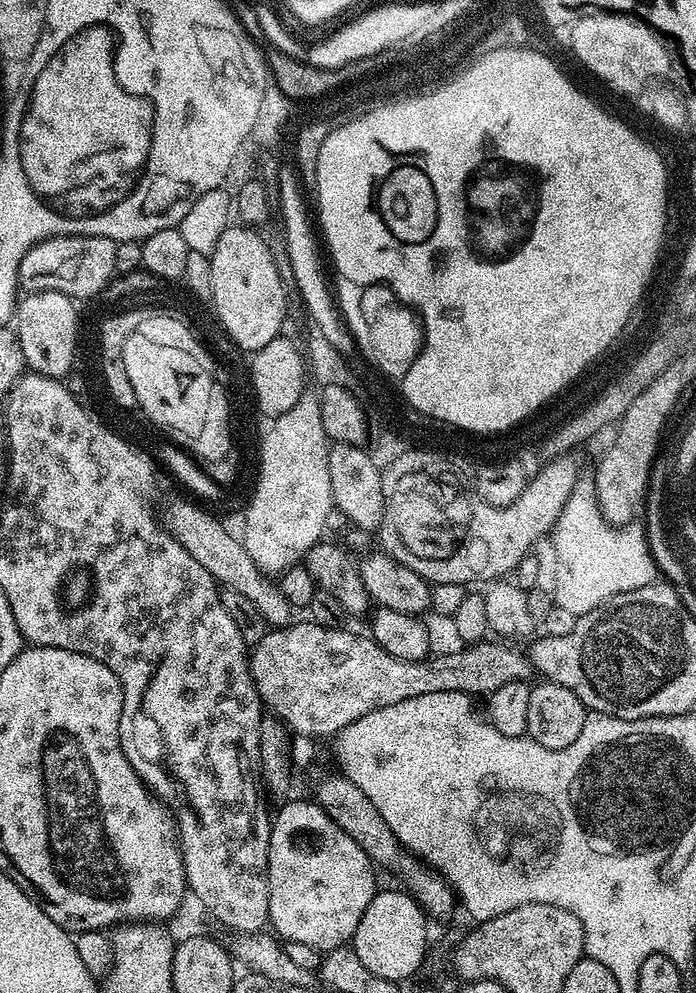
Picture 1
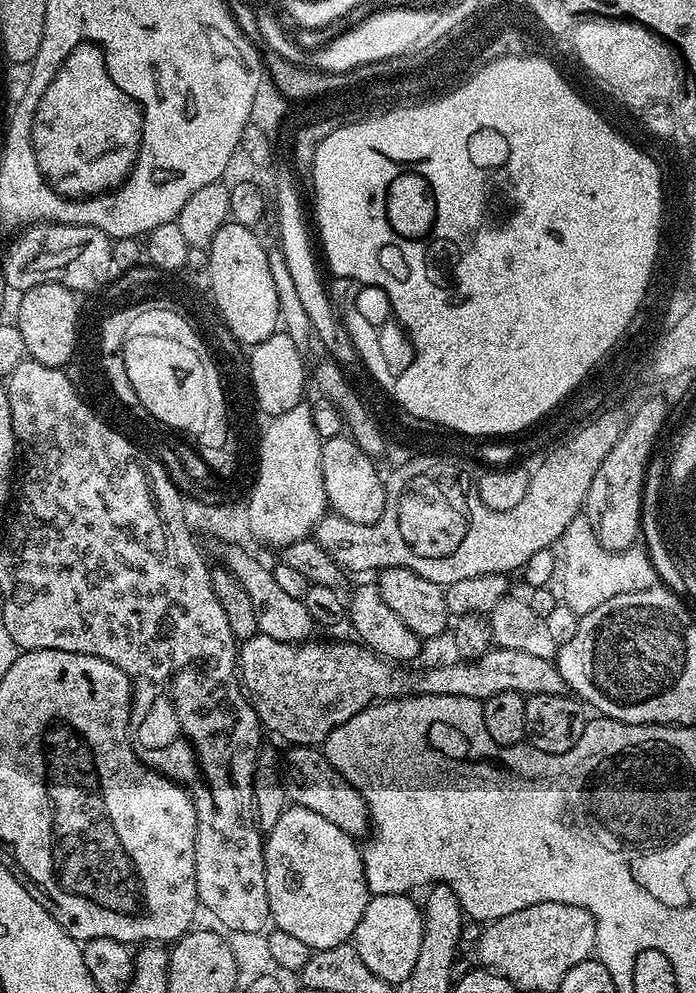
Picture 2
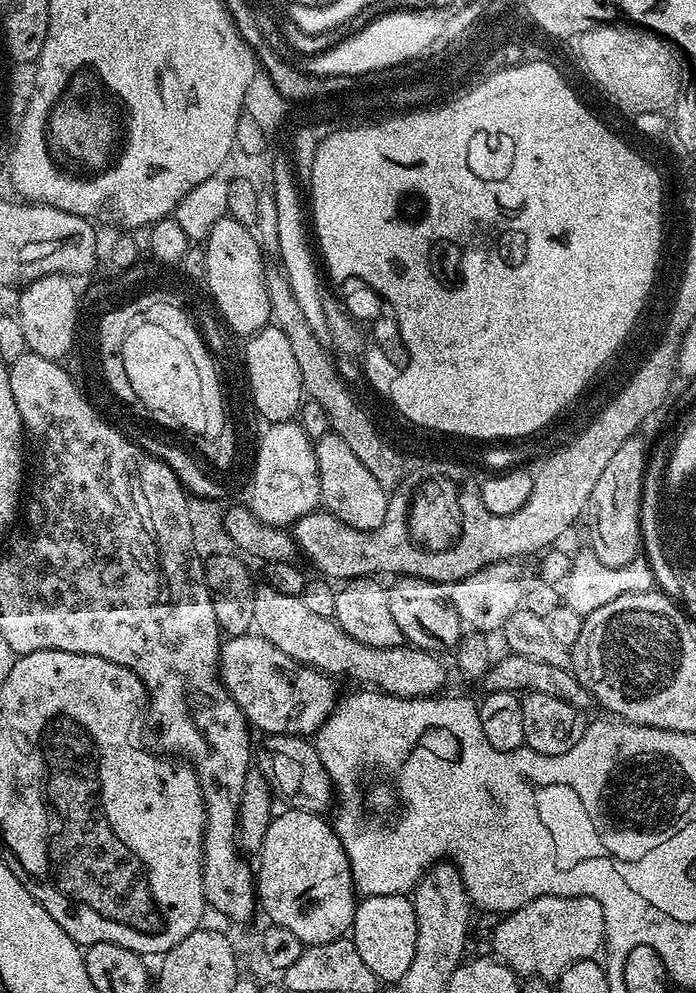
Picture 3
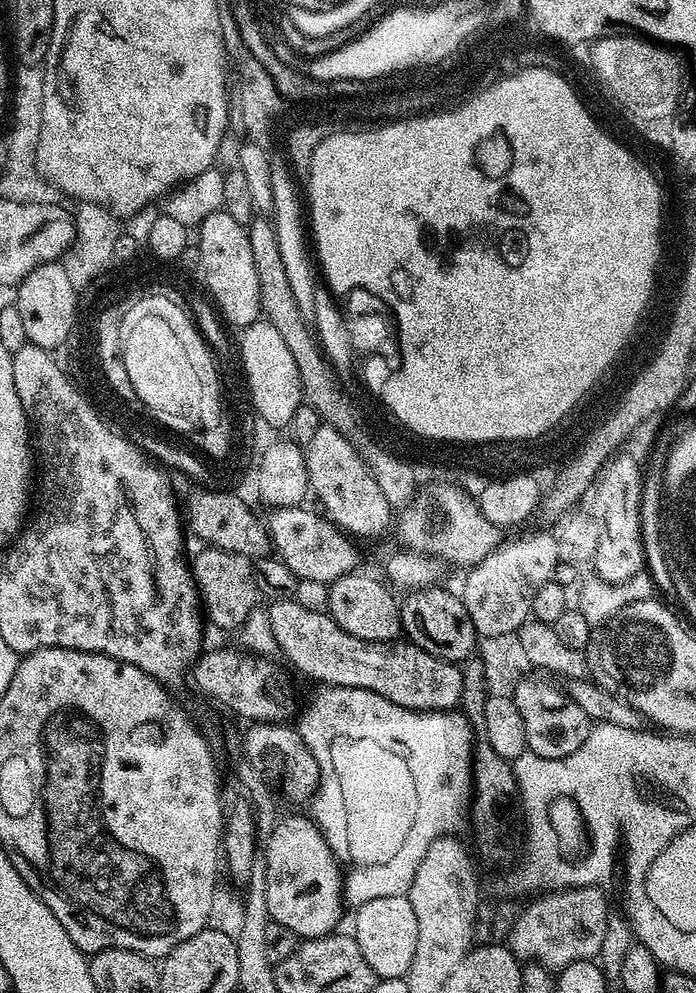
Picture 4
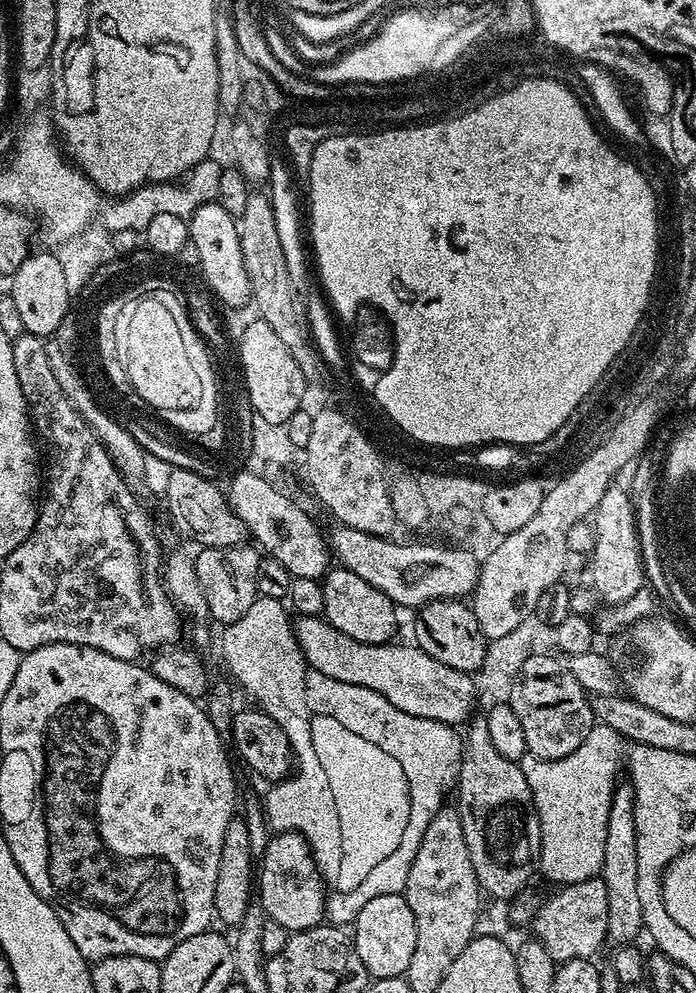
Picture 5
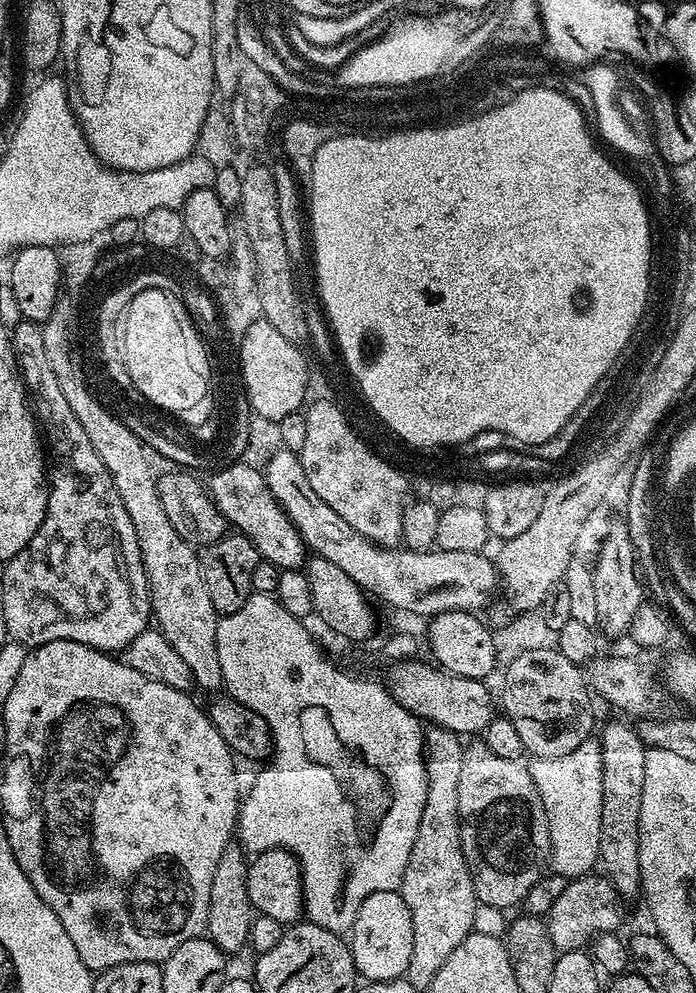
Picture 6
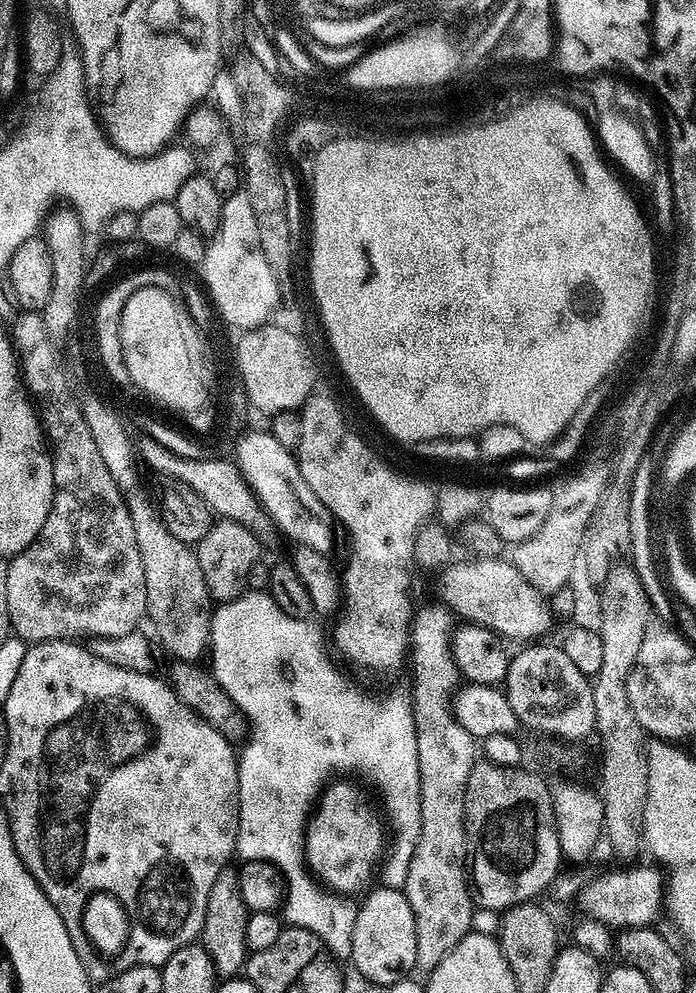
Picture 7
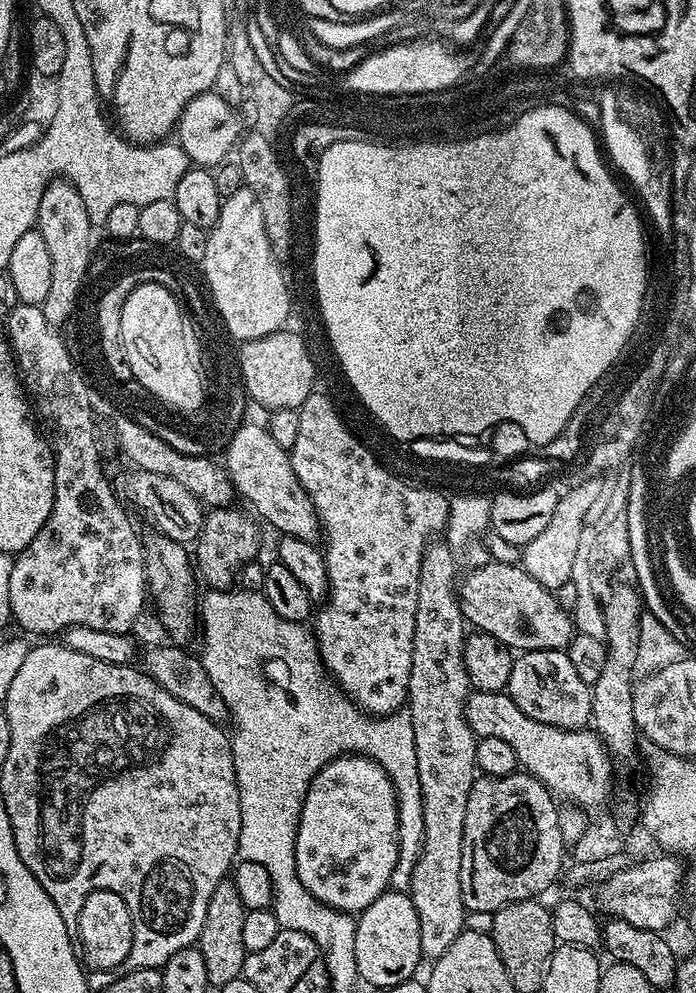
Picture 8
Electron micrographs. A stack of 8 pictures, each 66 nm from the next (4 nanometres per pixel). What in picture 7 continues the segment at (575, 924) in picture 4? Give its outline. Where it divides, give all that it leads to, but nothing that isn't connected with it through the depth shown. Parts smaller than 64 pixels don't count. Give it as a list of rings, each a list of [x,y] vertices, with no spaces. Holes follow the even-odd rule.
[[[624,866],[621,872],[604,872],[601,874],[597,880],[589,879],[583,889],[581,889],[578,895],[578,903],[580,902],[580,908],[585,917],[589,920],[597,920],[598,922],[602,922],[603,924],[607,924],[609,928],[613,930],[623,930],[625,928],[647,928],[649,925],[653,923],[652,919],[655,918],[656,915],[661,915],[662,912],[662,895],[663,895],[663,885],[662,885],[662,876],[659,871],[655,867],[652,868],[630,868],[634,866]]]

